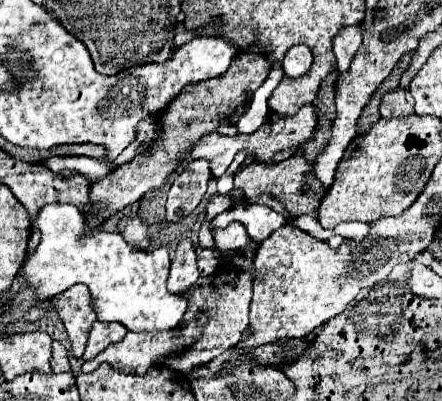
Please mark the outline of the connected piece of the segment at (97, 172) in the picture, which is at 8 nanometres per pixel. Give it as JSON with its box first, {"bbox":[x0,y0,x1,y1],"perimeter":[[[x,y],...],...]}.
{"bbox":[40,157,116,183],"perimeter":[[[48,157],[46,161],[40,161],[44,167],[48,167],[54,173],[60,171],[78,171],[82,175],[86,175],[92,183],[102,179],[104,175],[108,175],[108,171],[112,171],[116,165],[108,163],[108,161],[94,161],[90,157]]]}

